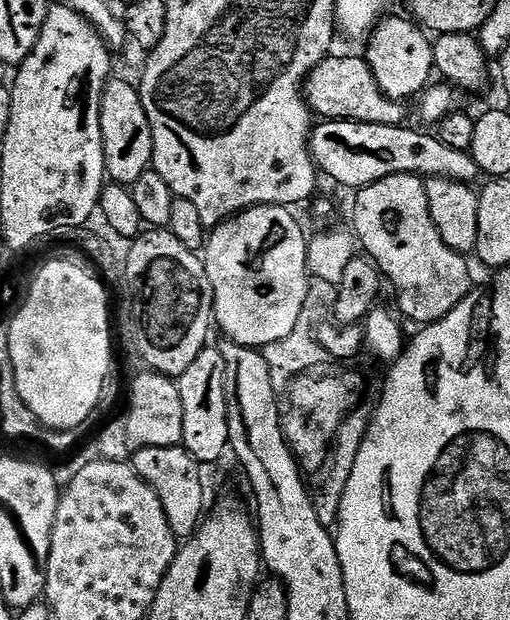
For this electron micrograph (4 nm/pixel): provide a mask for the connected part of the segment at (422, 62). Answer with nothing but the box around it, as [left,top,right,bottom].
[364,17,436,95]

